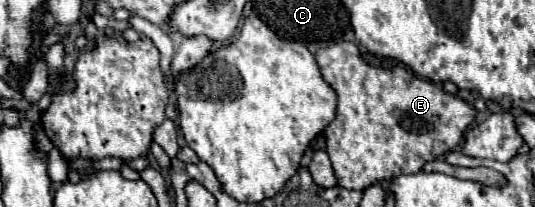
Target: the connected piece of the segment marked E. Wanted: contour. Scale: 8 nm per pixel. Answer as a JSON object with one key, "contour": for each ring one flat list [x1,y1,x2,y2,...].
{"contour":[[339,42,321,48,315,54,315,58,323,78,339,94,337,116,325,128,325,136,327,136,327,154,333,162,333,170,339,180,339,186,343,188,365,190,375,182,391,180,401,174,417,174,425,162,431,162,451,152,451,148,459,144,463,132,475,118,475,110,465,100,445,92,441,86,425,78,419,78,417,74,413,74,403,66,395,66,393,70,383,70,365,64,353,42]]}

